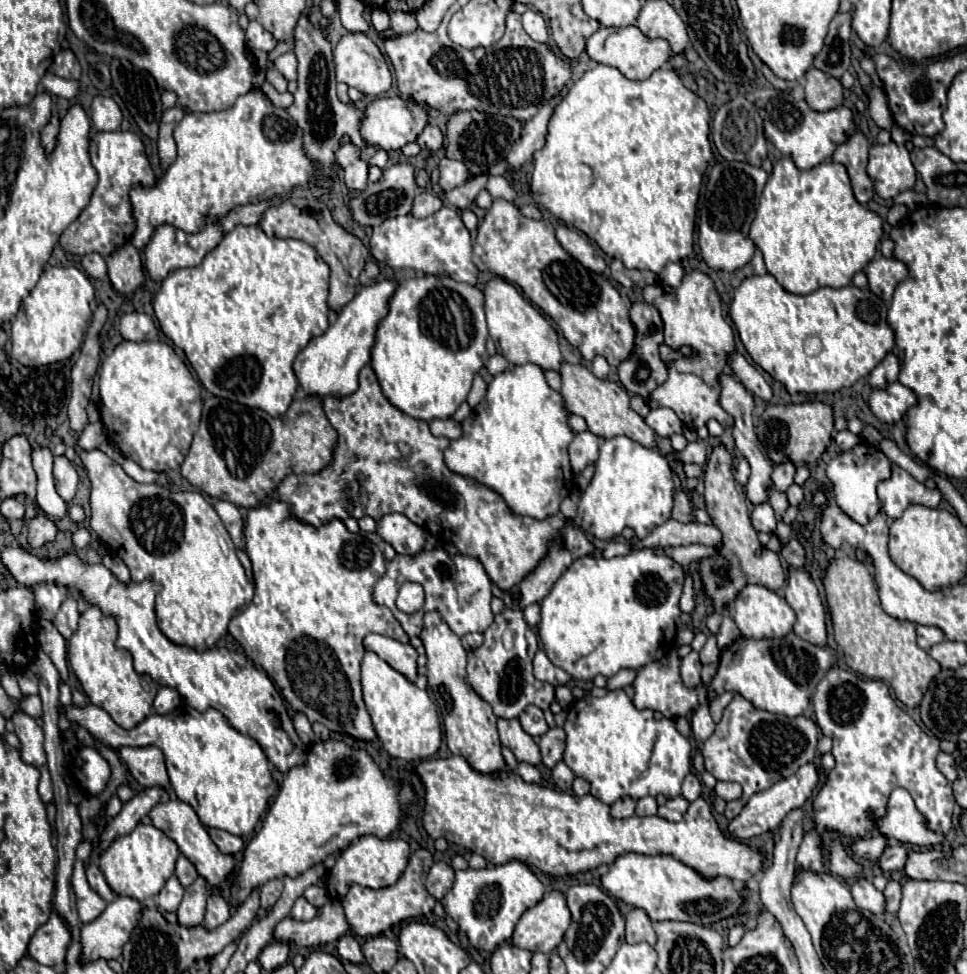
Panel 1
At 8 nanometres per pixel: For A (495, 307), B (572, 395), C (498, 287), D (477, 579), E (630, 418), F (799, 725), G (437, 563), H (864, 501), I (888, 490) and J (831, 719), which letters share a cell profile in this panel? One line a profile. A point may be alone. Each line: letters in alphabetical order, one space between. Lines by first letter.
A C
B E
D G
F
H
I
J

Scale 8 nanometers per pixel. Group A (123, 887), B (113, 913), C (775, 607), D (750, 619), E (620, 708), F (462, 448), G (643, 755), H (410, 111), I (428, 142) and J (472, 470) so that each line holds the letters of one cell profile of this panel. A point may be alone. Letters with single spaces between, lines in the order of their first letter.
A
B
C D
E G
F J
H
I

